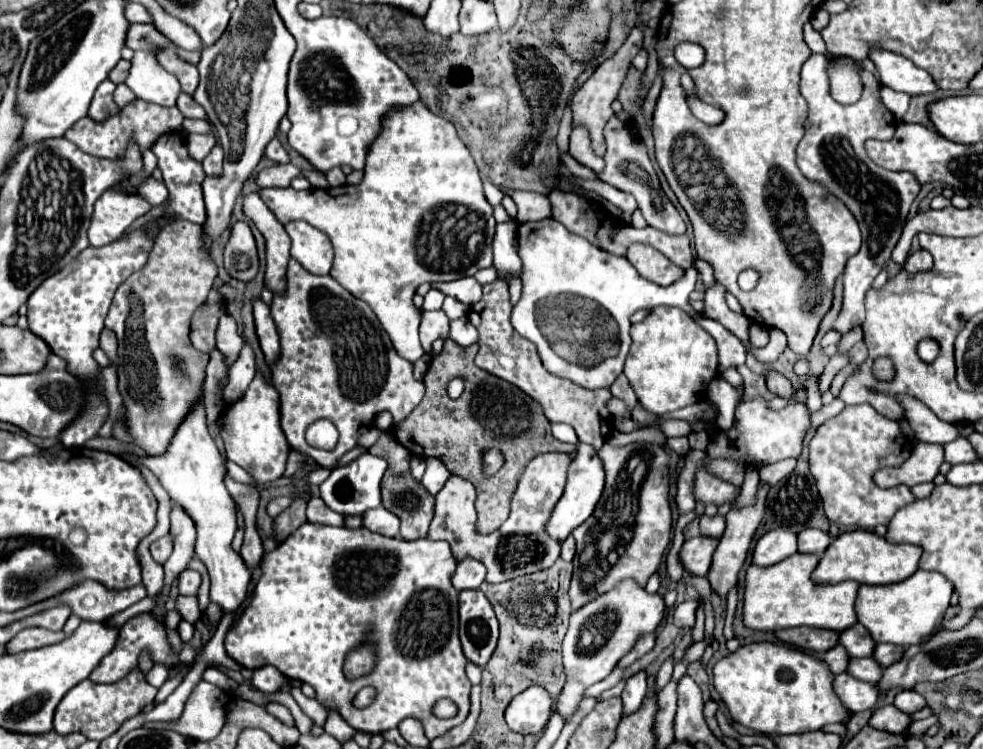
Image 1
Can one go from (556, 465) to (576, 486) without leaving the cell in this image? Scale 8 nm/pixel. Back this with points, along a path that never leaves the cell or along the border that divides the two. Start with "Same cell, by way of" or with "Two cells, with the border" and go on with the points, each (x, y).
Two cells, with the border (561, 543), (556, 542), (545, 533), (545, 523), (564, 493), (567, 473), (573, 459)

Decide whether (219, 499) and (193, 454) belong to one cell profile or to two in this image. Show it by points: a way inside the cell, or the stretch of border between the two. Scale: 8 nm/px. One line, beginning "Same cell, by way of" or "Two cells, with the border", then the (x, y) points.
Same cell, by way of (204, 477)

